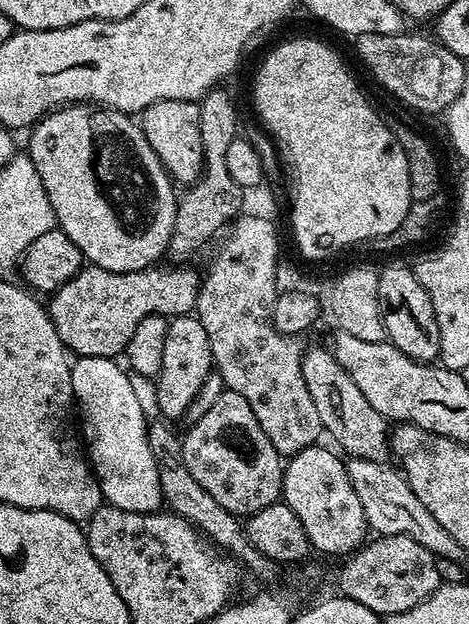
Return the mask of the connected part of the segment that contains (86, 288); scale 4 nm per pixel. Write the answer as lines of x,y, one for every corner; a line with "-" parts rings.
97,265
82,267
79,274
73,276
63,287
52,293
47,304
47,311
59,338
66,349
74,357
106,356
117,358
124,353
131,342
131,334
135,334
135,326
143,322
143,318
153,315
157,308
185,308
192,313
197,307
200,292
200,275
192,274
187,266
161,268
154,266
141,271
117,272
103,270

